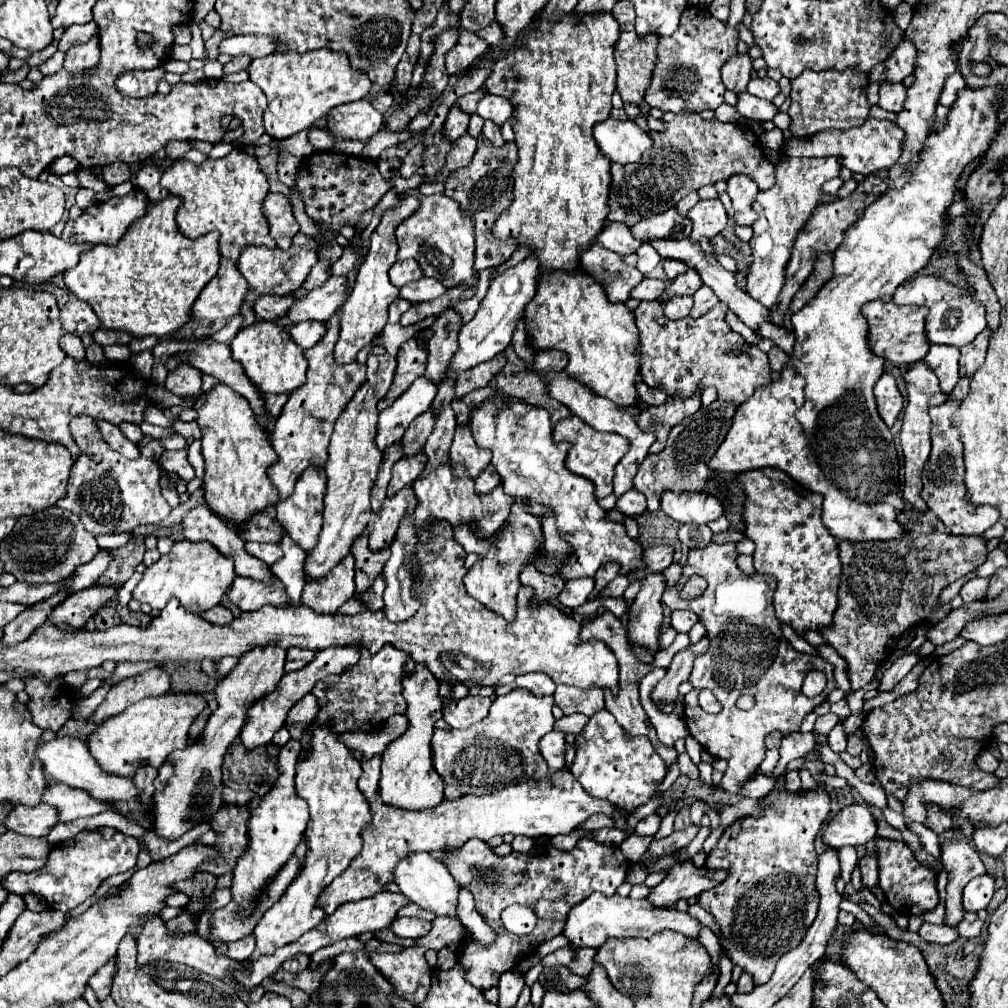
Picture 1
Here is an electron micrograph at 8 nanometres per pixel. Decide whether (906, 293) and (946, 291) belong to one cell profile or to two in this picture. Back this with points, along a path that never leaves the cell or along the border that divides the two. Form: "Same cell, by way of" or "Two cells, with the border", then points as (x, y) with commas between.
Same cell, by way of (929, 290)

